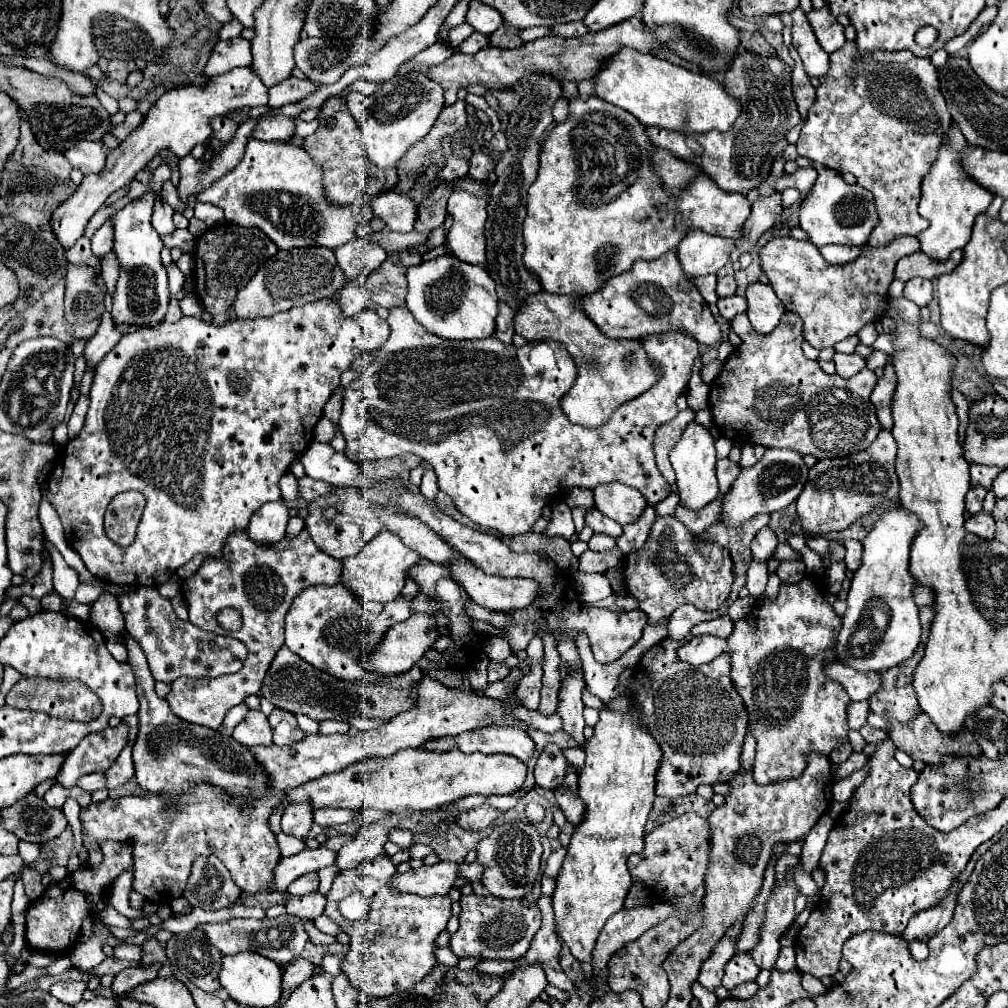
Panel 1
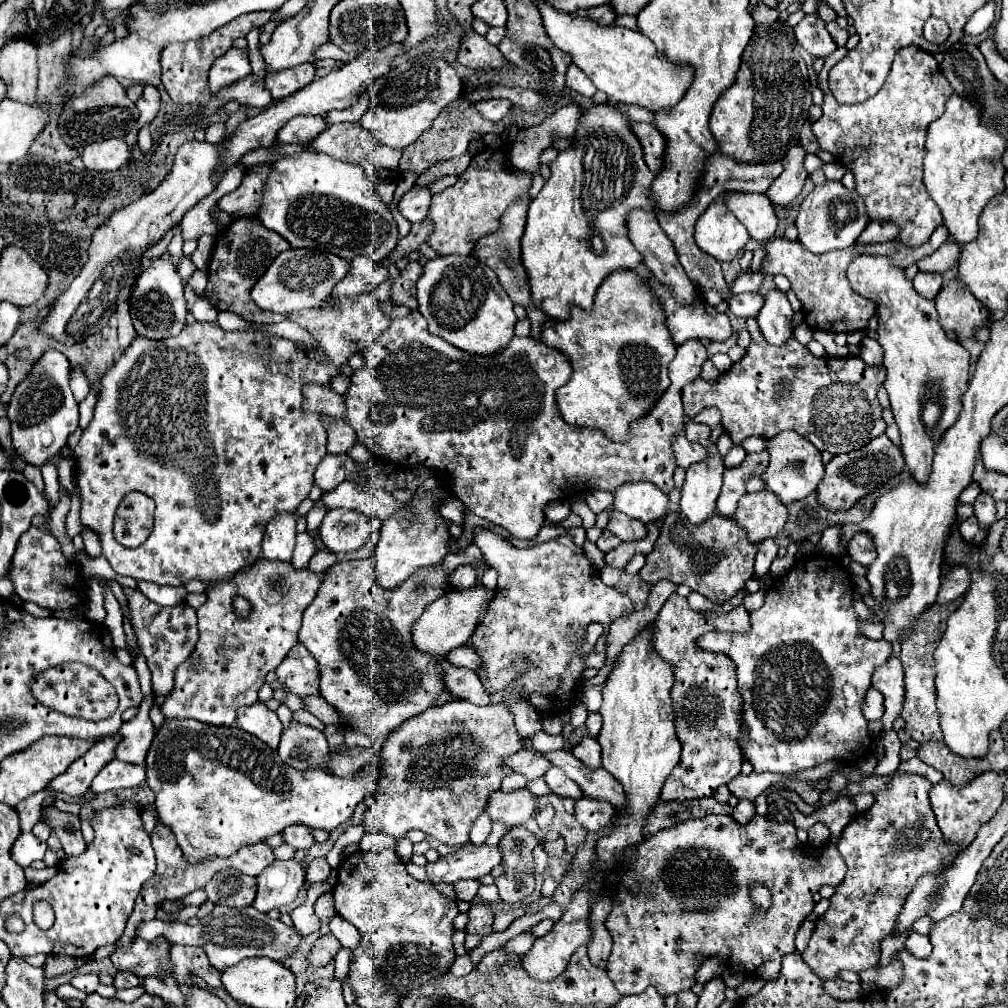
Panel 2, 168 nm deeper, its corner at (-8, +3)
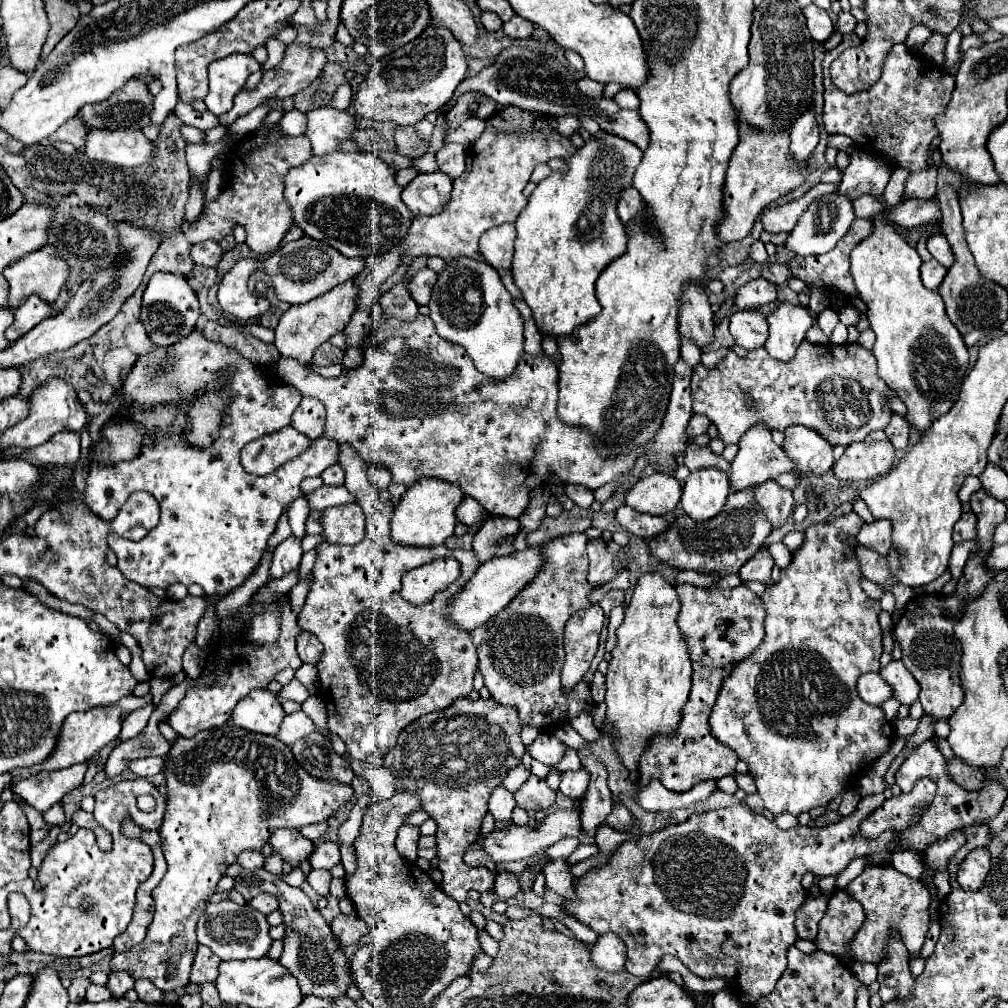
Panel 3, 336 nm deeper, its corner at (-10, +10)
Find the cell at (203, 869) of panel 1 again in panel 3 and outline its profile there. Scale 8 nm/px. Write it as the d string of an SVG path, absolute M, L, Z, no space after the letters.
M257 868L255 872L241 870L241 874L235 878L235 890L241 892L245 900L267 892L273 894L279 902L279 912L283 914L285 924L285 936L283 936L283 954L279 962L293 974L301 986L303 996L327 996L327 998L341 998L345 996L347 988L353 984L351 970L349 970L349 958L343 952L341 942L331 932L331 926L325 922L325 918L319 914L317 908L313 908L309 896L301 888L293 888L285 884L281 878L269 874L263 868Z

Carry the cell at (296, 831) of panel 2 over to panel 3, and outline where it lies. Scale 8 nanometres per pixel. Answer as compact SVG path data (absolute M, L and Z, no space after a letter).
M293 828L277 830L269 842L273 846L273 852L291 868L297 868L313 852L313 842Z

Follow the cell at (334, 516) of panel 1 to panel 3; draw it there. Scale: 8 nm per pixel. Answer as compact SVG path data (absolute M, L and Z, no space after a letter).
M355 502L323 510L319 522L323 526L323 538L333 544L357 544L365 536L365 514Z

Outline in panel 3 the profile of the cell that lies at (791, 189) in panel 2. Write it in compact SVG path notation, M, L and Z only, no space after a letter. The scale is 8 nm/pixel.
M809 108L803 112L791 126L791 152L795 160L805 162L819 142L819 124L815 118L815 110Z

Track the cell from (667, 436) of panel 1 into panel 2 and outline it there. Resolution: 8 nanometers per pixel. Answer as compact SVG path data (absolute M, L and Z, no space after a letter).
M685 427L677 433L677 437L671 441L671 449L673 449L673 455L675 455L675 461L677 461L677 467L683 467L687 469L689 465L697 463L697 461L703 461L707 457L707 451L703 451L703 447L691 443L687 437L685 437Z

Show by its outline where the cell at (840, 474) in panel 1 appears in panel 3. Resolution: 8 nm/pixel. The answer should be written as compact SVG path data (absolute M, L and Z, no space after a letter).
M883 430L869 432L865 440L847 446L845 454L833 464L833 472L841 480L869 480L889 472L895 448Z

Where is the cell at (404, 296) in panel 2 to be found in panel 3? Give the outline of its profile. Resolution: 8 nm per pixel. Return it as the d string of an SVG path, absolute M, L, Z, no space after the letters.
M423 268L415 274L415 278L409 284L409 292L417 304L429 304L431 300L431 290L437 282L437 274L429 268Z

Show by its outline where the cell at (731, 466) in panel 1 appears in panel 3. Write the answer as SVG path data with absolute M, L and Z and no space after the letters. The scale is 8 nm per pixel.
M789 472L789 474L781 474L781 476L777 476L775 482L777 482L779 486L787 488L787 490L793 490L793 488L801 482L801 476L795 474L795 472Z

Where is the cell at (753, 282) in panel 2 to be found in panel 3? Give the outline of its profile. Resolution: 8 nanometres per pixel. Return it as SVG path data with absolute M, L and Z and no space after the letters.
M767 262L763 268L761 268L761 276L767 280L771 280L773 284L787 284L789 278L793 276L791 274L791 268L787 264L777 264L777 262Z

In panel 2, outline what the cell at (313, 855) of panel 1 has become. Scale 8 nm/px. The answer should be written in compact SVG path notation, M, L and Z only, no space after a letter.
M289 859L289 861L275 861L261 875L257 875L257 897L253 907L261 913L271 909L279 909L291 905L305 881L303 863Z

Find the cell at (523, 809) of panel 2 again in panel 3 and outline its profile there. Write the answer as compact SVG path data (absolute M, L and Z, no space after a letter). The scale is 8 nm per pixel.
M531 774L521 790L515 794L515 800L525 810L547 810L555 804L555 790L551 790L543 778Z

